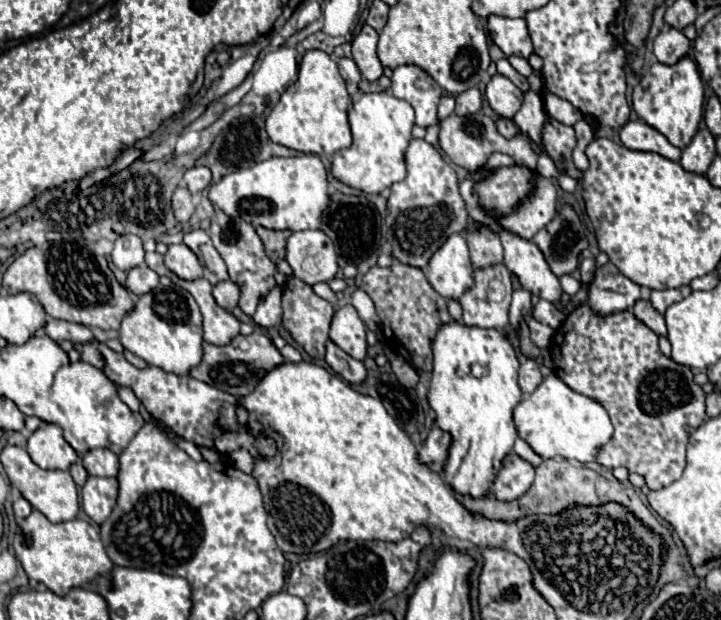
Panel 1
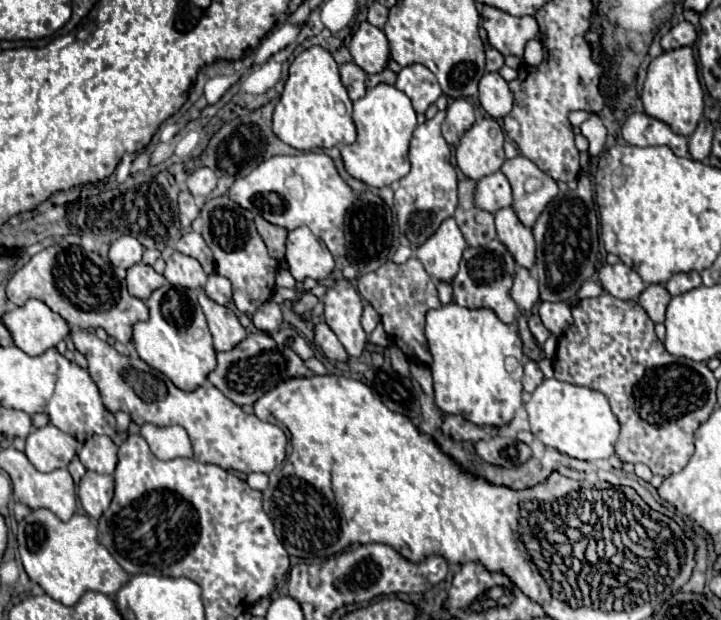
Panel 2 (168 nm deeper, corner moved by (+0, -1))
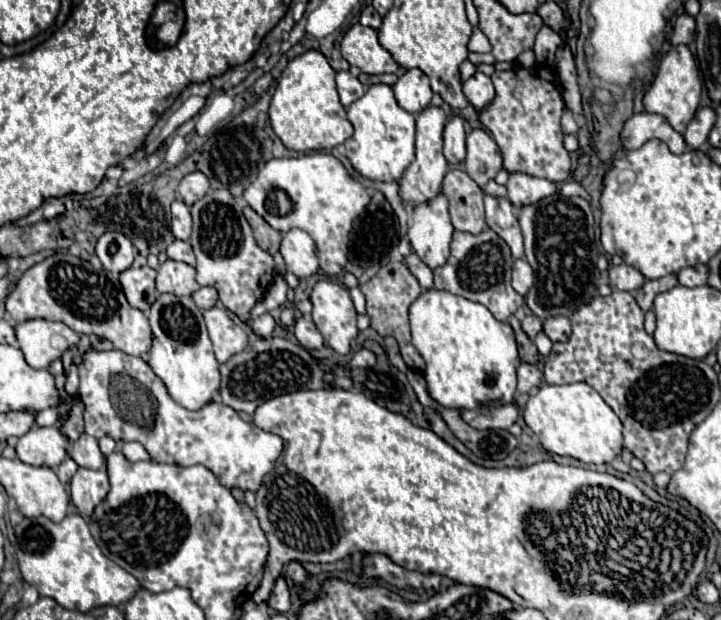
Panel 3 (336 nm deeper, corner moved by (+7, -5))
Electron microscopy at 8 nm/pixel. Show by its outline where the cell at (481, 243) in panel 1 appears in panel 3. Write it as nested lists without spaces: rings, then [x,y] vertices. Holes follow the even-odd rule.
[[[451,169],[443,181],[443,195],[449,201],[451,223],[457,231],[479,235],[485,231],[485,209],[481,187],[459,169]]]

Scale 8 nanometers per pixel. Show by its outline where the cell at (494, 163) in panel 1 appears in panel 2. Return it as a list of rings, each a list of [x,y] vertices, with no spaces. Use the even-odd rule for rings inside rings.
[[[522,155],[508,159],[502,165],[502,173],[514,191],[512,207],[516,209],[520,221],[526,227],[532,227],[540,211],[544,211],[544,207],[558,195],[556,181]]]

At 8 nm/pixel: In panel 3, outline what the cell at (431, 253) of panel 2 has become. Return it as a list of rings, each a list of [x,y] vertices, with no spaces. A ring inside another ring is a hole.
[[[437,195],[425,205],[413,209],[409,227],[409,241],[415,255],[431,269],[443,267],[449,259],[449,245],[453,237],[453,225],[447,213],[447,199]]]

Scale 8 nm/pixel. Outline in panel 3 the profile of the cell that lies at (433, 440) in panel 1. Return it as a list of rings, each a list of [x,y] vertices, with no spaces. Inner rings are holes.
[[[479,407],[475,411],[461,411],[461,417],[467,425],[475,429],[509,429],[517,421],[517,407]]]

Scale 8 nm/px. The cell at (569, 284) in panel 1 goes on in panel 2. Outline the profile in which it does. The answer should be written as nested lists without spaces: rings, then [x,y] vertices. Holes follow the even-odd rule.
[[[586,281],[586,283],[580,287],[578,297],[598,297],[598,295],[602,295],[602,293],[604,293],[604,289],[602,289],[600,283],[596,283],[596,281]]]

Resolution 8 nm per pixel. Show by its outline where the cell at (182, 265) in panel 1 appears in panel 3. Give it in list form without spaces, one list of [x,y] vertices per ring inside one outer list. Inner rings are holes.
[[[167,259],[157,269],[157,291],[173,295],[191,295],[201,285],[195,279],[195,269],[187,263]]]

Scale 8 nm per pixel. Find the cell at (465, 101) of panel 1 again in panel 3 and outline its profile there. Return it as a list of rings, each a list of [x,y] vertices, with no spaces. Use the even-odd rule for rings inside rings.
[[[453,115],[443,129],[443,153],[449,163],[461,163],[465,159],[465,121],[461,115]]]

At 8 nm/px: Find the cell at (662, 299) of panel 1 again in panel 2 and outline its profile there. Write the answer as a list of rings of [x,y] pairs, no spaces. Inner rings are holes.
[[[692,271],[692,273],[676,273],[666,283],[666,287],[668,287],[668,291],[672,295],[686,293],[686,291],[698,287],[698,285],[702,285],[702,279],[700,279],[700,273],[696,273],[696,271]]]

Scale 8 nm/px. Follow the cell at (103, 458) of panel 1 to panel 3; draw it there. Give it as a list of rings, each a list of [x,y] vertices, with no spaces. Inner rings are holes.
[[[83,433],[75,443],[73,443],[73,449],[71,449],[71,459],[79,465],[79,467],[85,467],[85,469],[101,469],[105,465],[105,457],[103,453],[99,451],[99,445],[97,445],[97,439]]]

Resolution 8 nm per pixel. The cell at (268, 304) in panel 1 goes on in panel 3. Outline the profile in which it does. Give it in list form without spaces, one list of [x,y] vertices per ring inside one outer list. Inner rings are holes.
[[[263,313],[261,317],[257,317],[253,323],[251,323],[251,329],[255,335],[259,337],[271,337],[273,329],[275,329],[275,319],[269,315],[269,313]]]

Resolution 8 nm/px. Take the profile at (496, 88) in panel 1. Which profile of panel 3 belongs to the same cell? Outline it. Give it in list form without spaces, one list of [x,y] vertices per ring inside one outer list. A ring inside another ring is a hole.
[[[475,73],[471,79],[467,79],[463,83],[463,93],[467,97],[467,101],[477,109],[477,111],[483,111],[493,99],[495,99],[495,89],[493,89],[493,83],[487,75],[483,73]]]

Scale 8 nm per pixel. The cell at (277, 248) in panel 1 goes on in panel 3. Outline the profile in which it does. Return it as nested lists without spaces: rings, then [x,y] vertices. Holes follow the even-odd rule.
[[[245,207],[245,217],[247,217],[247,221],[249,221],[251,229],[253,229],[257,245],[259,245],[263,251],[275,255],[280,248],[281,233],[273,229],[265,219],[261,219],[251,207]]]

